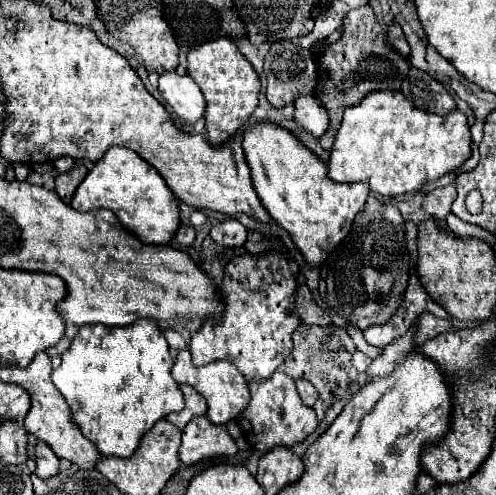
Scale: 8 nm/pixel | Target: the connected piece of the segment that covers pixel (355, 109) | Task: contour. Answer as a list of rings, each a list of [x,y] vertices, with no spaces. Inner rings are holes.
[[[400,90],[370,92],[356,106],[346,108],[342,126],[330,152],[330,172],[334,182],[366,182],[370,190],[384,198],[418,192],[424,184],[460,168],[472,154],[468,120],[460,110],[438,116],[414,108]]]

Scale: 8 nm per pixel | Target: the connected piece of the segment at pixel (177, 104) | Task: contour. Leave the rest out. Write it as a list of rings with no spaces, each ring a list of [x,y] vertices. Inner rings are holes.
[[[164,72],[158,80],[158,90],[172,112],[184,122],[196,122],[204,116],[206,100],[198,88],[198,84],[186,74],[180,76],[176,72]]]

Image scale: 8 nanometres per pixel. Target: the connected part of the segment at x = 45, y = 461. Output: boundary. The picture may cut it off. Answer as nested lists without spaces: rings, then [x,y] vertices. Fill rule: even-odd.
[[[38,442],[36,446],[36,472],[38,478],[50,478],[58,474],[58,458],[54,456],[52,448],[44,442]]]

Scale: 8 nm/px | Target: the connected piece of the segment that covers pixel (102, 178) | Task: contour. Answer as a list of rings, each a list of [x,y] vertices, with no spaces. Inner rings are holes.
[[[112,146],[78,186],[70,206],[80,212],[108,208],[146,244],[170,244],[180,228],[180,206],[164,178],[134,150]]]

